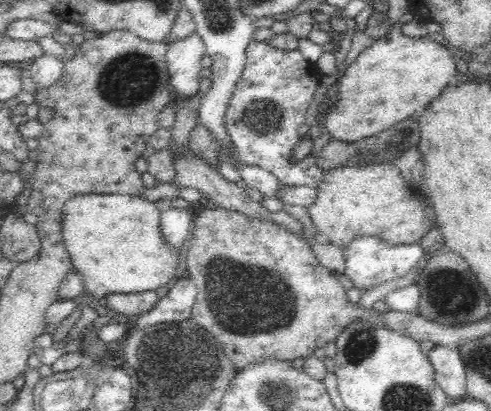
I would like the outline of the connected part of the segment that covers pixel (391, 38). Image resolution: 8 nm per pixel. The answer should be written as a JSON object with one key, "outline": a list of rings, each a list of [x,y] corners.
{"outline":[[[399,25],[392,26],[385,36],[367,41],[367,48],[346,67],[336,108],[326,115],[331,138],[356,142],[424,110],[463,70],[461,61],[450,52],[446,45],[424,36],[404,35]]]}

